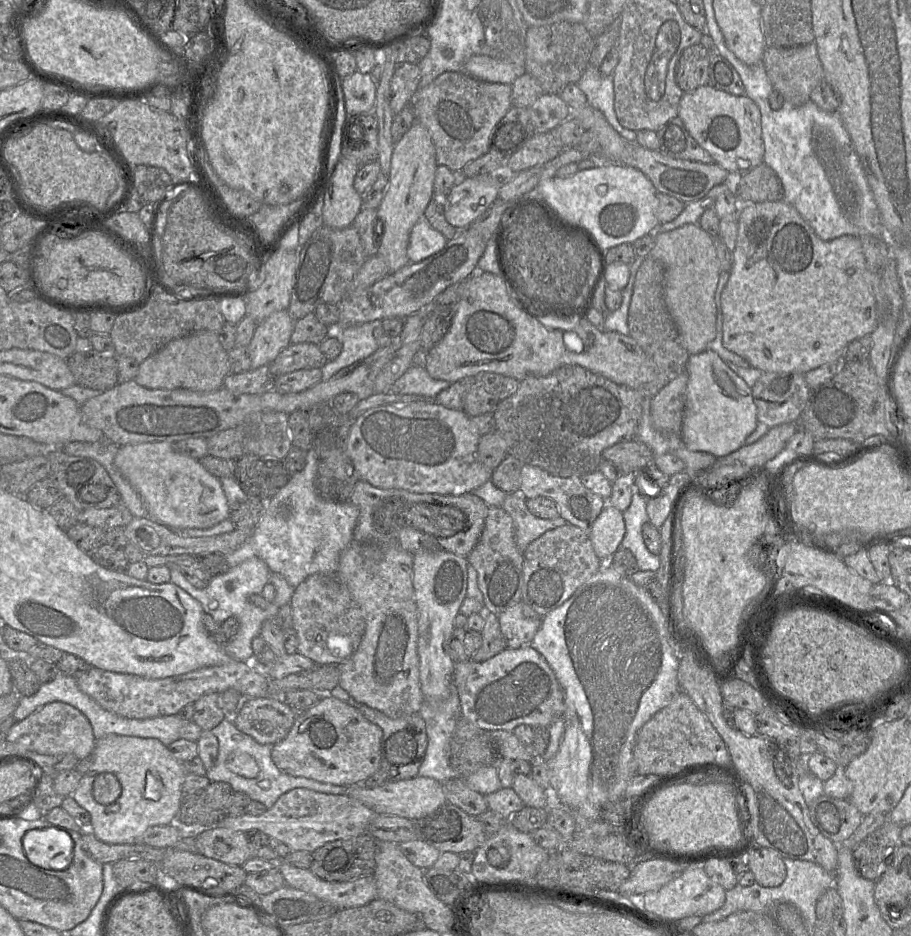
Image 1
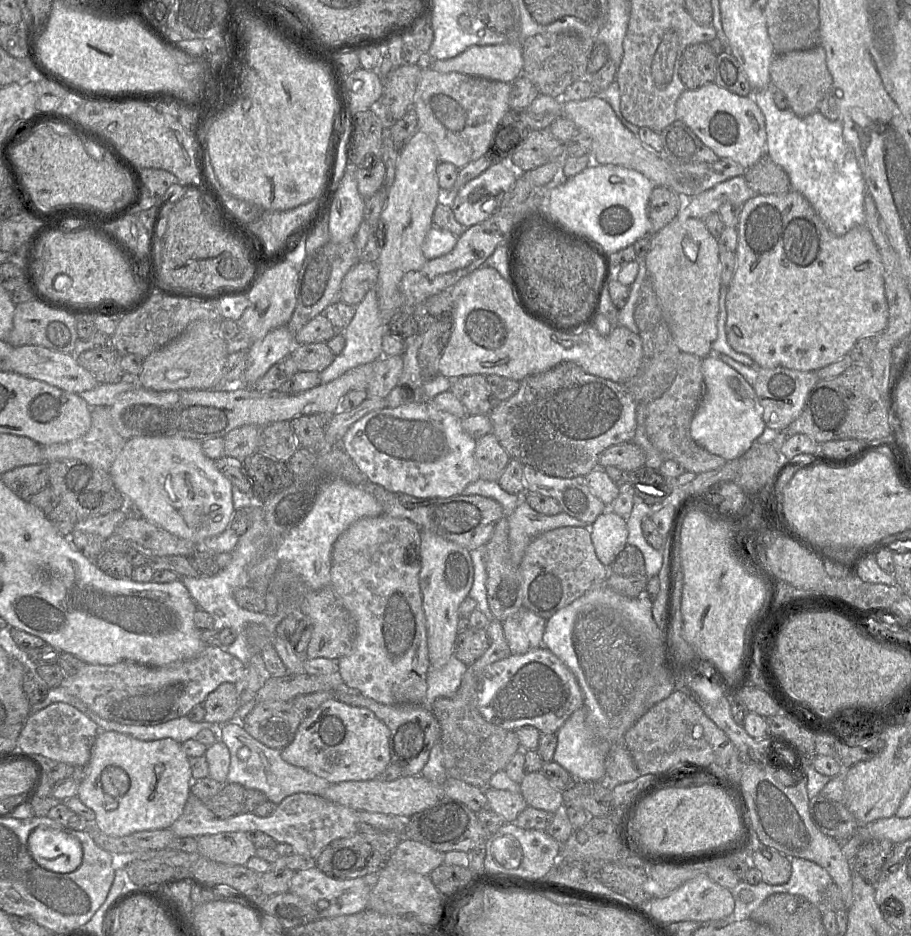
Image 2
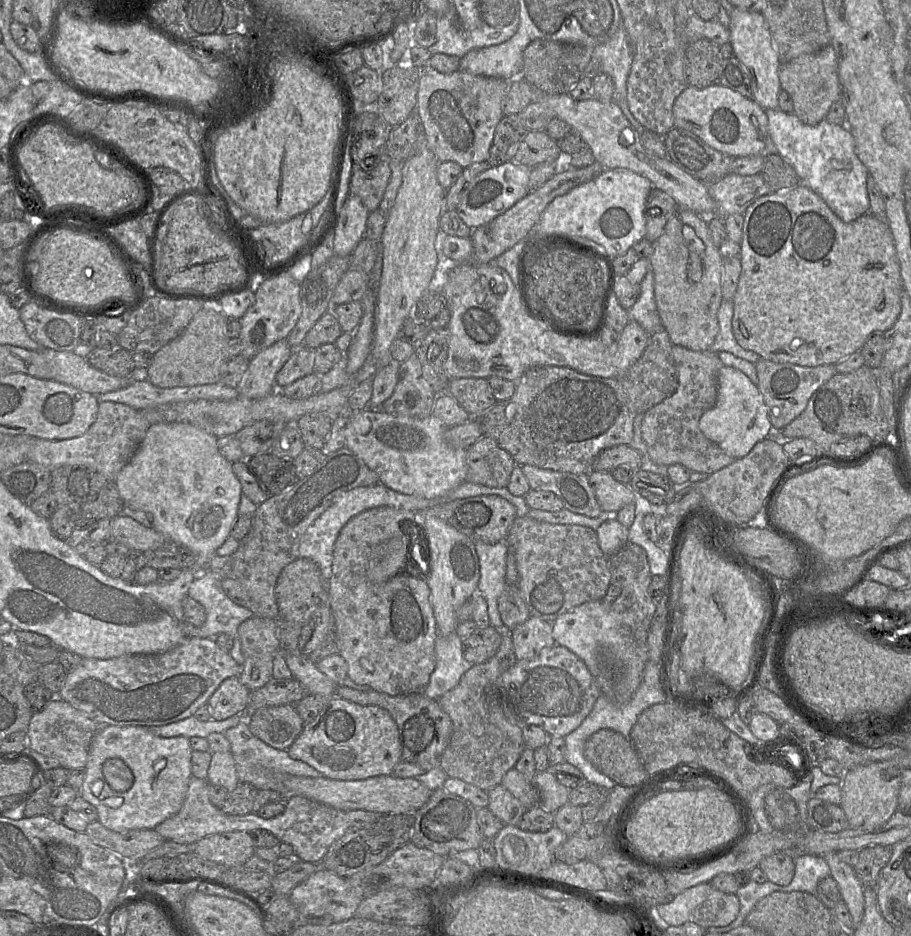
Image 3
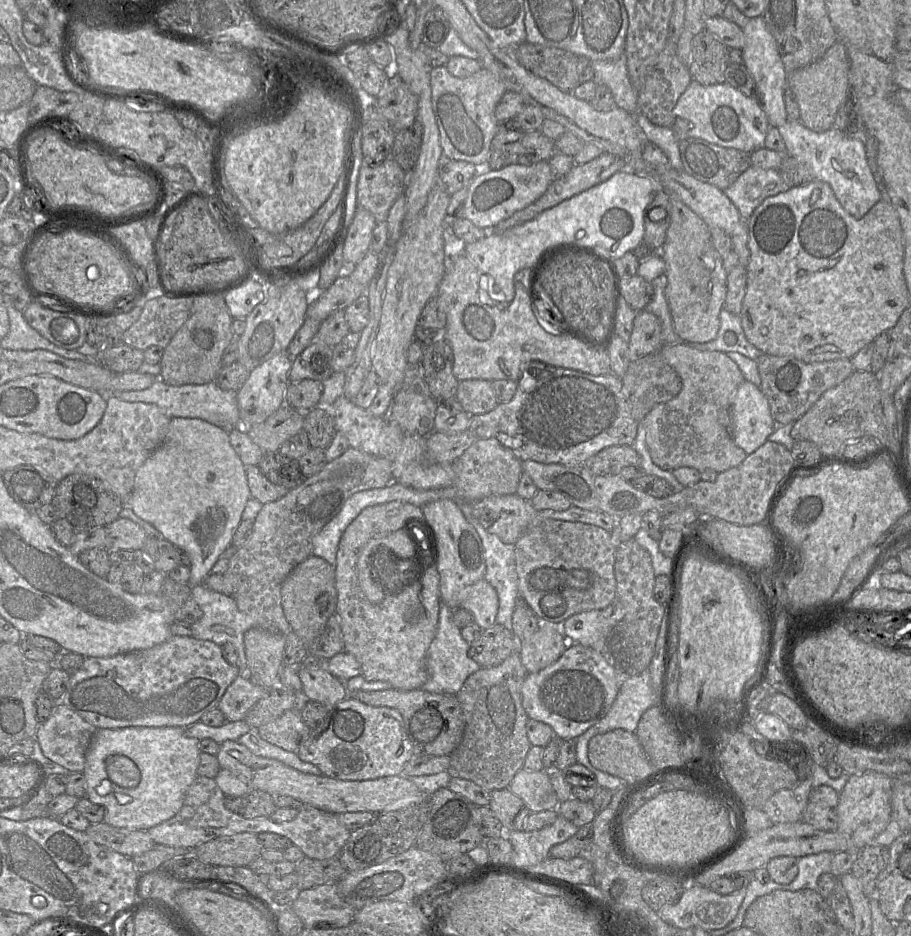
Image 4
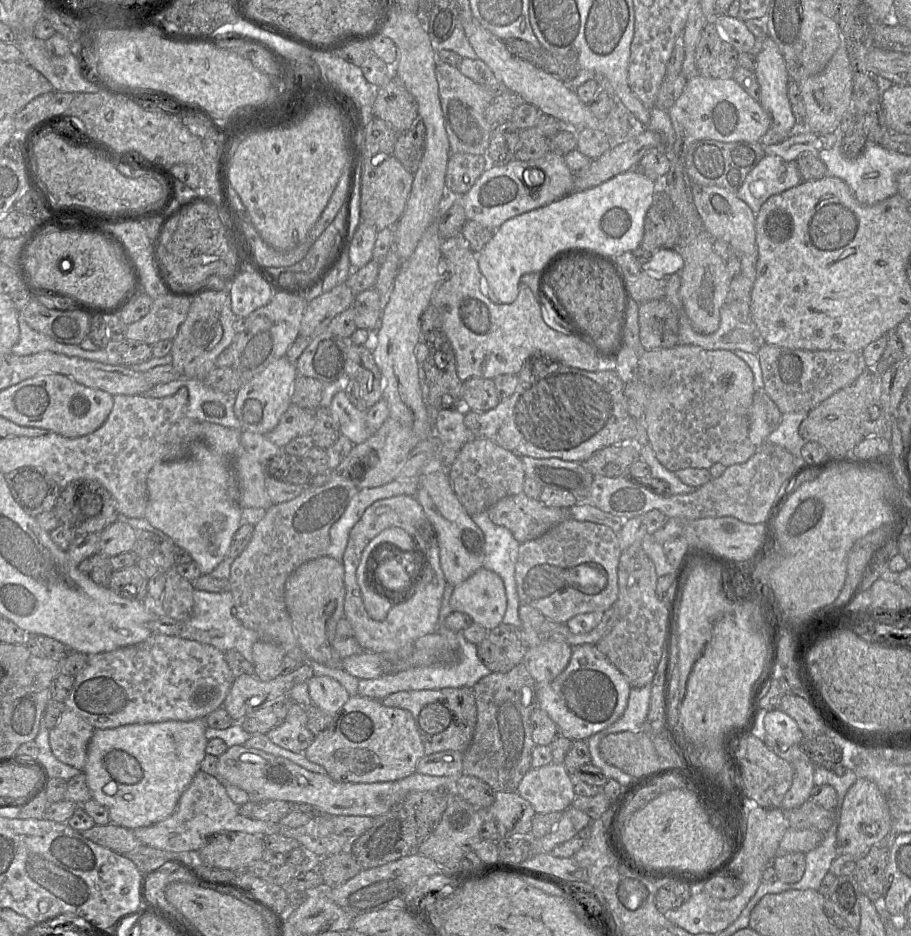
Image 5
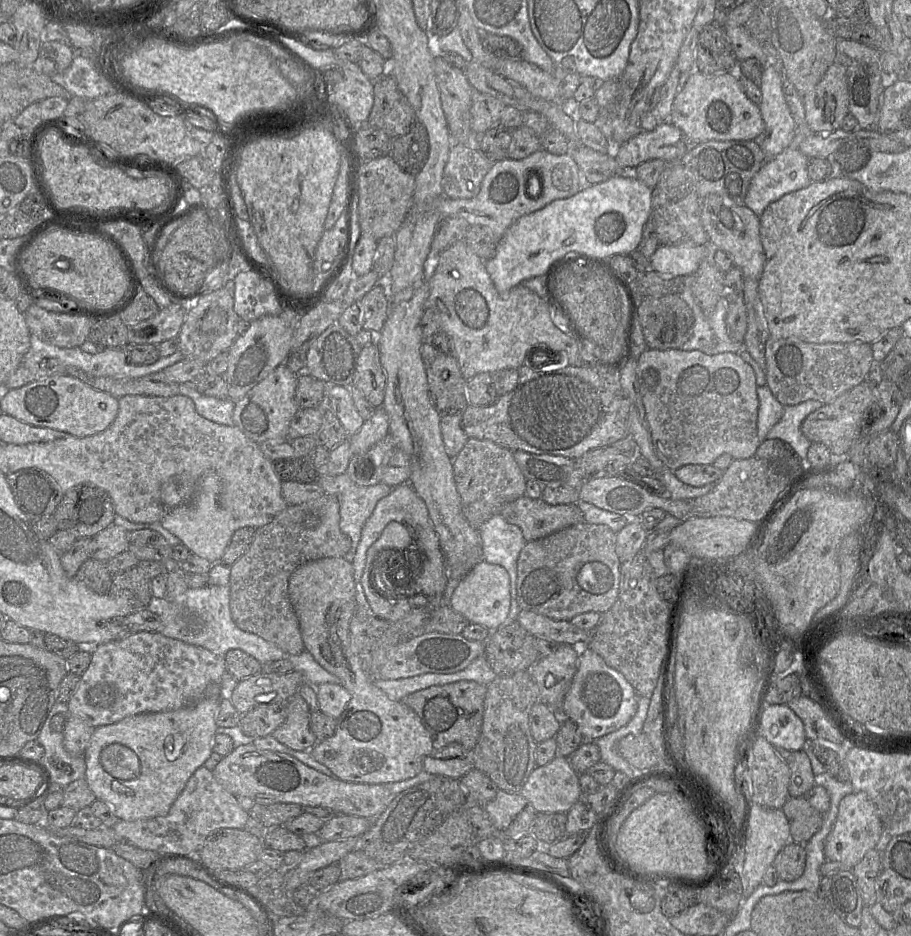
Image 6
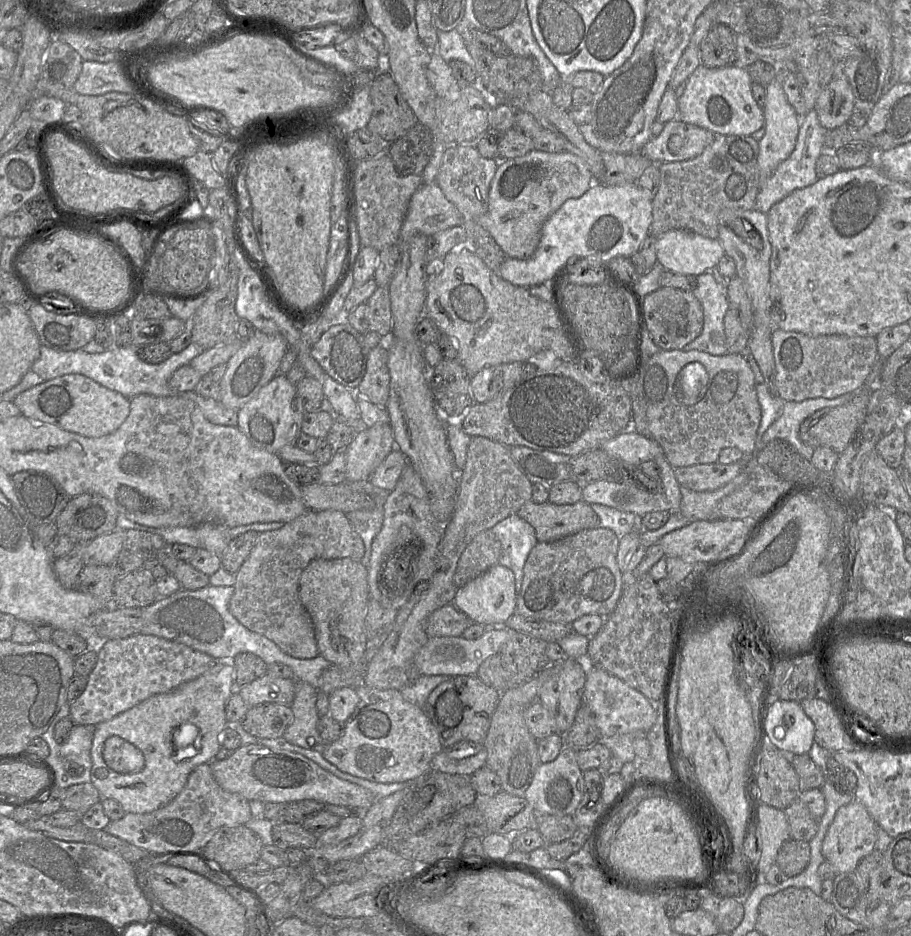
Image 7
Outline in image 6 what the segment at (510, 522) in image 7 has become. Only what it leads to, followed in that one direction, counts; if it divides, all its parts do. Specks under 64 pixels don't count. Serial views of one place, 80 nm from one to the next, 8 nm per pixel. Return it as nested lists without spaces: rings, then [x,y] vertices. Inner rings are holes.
[[[495,514],[479,528],[483,561],[503,567],[510,579],[510,610],[507,622],[516,622],[520,607],[517,600],[517,559],[526,544],[521,529]]]

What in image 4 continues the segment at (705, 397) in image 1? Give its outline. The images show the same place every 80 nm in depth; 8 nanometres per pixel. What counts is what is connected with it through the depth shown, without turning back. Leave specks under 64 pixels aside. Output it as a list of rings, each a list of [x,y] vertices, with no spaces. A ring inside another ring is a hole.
[[[744,380],[730,408],[729,431],[734,443],[750,455],[781,426],[773,420],[769,402],[760,388]]]

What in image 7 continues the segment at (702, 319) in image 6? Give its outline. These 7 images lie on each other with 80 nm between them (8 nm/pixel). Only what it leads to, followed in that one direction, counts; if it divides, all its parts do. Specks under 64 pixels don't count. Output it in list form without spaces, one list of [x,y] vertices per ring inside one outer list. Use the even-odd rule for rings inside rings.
[[[707,271],[696,276],[696,286],[692,292],[703,308],[703,329],[695,340],[683,347],[682,351],[698,350],[713,356],[728,354],[724,317],[730,304],[725,282],[716,272]]]

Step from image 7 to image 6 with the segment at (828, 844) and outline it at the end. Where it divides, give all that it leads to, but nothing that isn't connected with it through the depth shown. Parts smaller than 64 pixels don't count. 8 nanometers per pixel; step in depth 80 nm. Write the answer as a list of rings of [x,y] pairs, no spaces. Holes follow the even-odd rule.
[[[854,791],[846,795],[839,804],[835,823],[825,841],[826,860],[840,862],[852,870],[868,850],[875,848],[883,829],[876,806],[865,792]]]

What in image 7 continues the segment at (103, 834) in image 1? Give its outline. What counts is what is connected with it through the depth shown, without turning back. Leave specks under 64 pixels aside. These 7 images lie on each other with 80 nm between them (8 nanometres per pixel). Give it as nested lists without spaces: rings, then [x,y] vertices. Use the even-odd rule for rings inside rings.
[[[219,661],[217,666],[196,679],[170,692],[151,696],[112,719],[95,725],[90,751],[90,783],[101,797],[116,800],[126,813],[139,814],[150,813],[172,801],[186,785],[190,773],[198,765],[212,762],[221,749],[220,734],[228,725],[225,707],[236,690],[234,673],[232,661]]]

